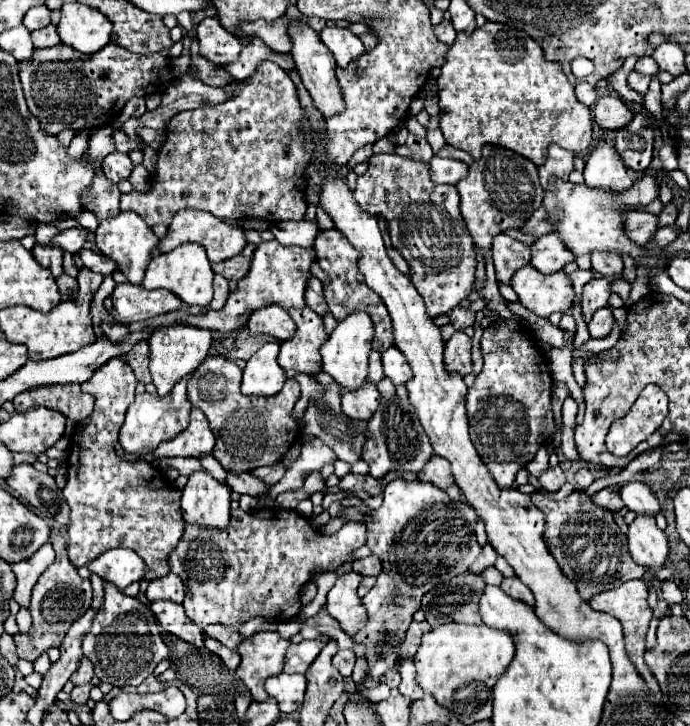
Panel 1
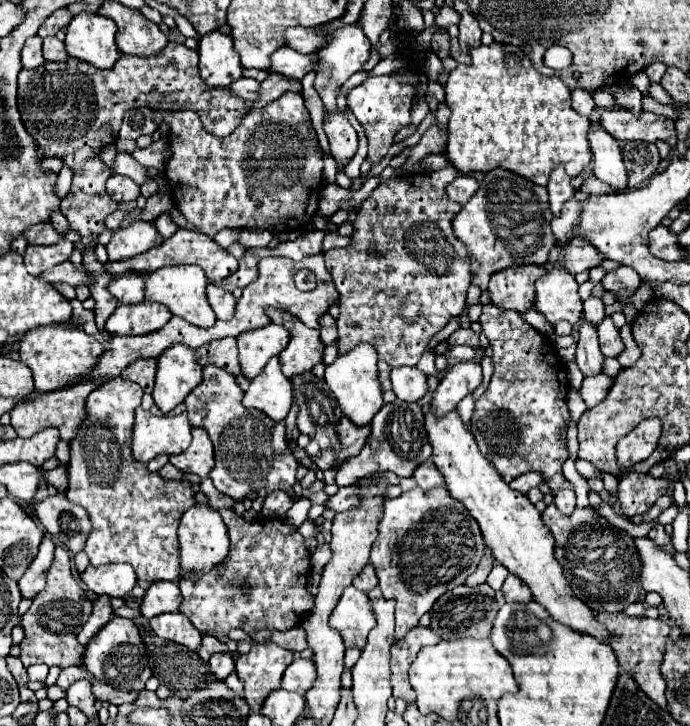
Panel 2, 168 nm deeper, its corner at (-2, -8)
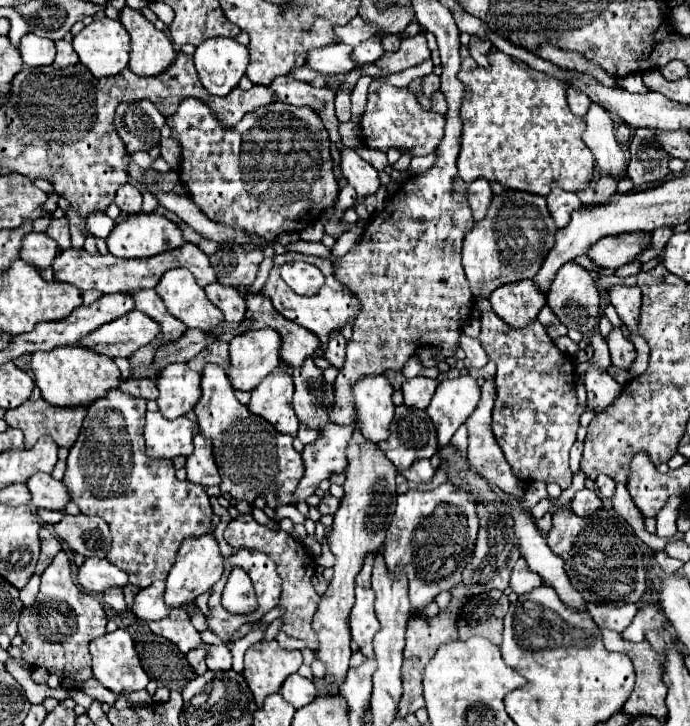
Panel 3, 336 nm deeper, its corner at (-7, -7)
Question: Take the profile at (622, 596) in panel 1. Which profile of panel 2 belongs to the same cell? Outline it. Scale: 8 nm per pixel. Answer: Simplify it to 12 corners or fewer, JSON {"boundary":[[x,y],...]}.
{"boundary":[[598,613],[620,667],[666,707],[664,619]]}

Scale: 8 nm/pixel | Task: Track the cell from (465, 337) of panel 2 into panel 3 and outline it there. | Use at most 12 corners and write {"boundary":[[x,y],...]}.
{"boundary":[[461,336],[467,370],[483,368],[489,362],[477,338]]}

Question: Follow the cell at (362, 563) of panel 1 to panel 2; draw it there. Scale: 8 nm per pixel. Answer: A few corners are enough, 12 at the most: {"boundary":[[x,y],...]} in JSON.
{"boundary":[[370,563],[356,575],[354,587],[370,591],[378,577]]}

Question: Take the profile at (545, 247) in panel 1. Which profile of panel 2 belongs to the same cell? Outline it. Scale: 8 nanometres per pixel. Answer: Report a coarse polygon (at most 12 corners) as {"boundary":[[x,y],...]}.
{"boundary":[[584,239],[562,245],[558,265],[578,275],[600,263],[602,255]]}

